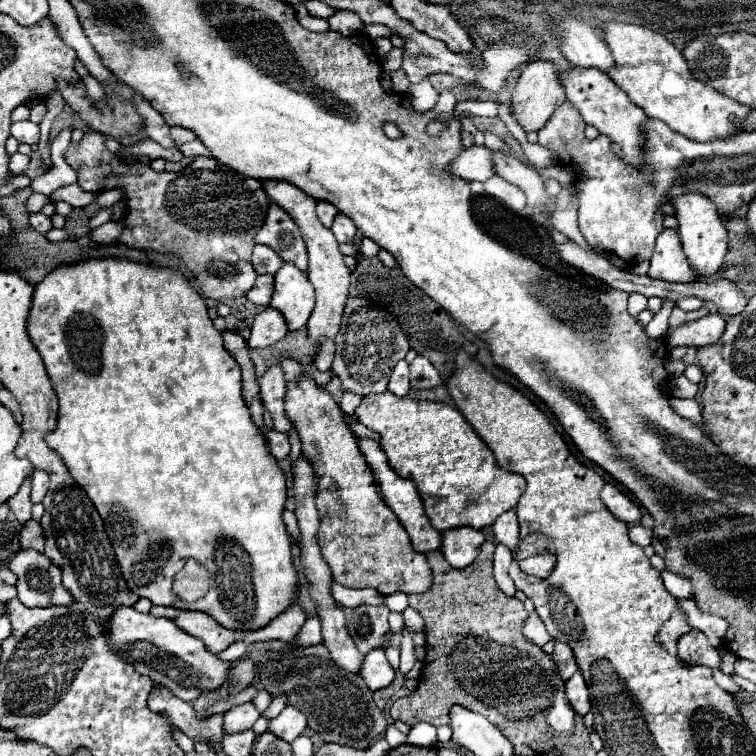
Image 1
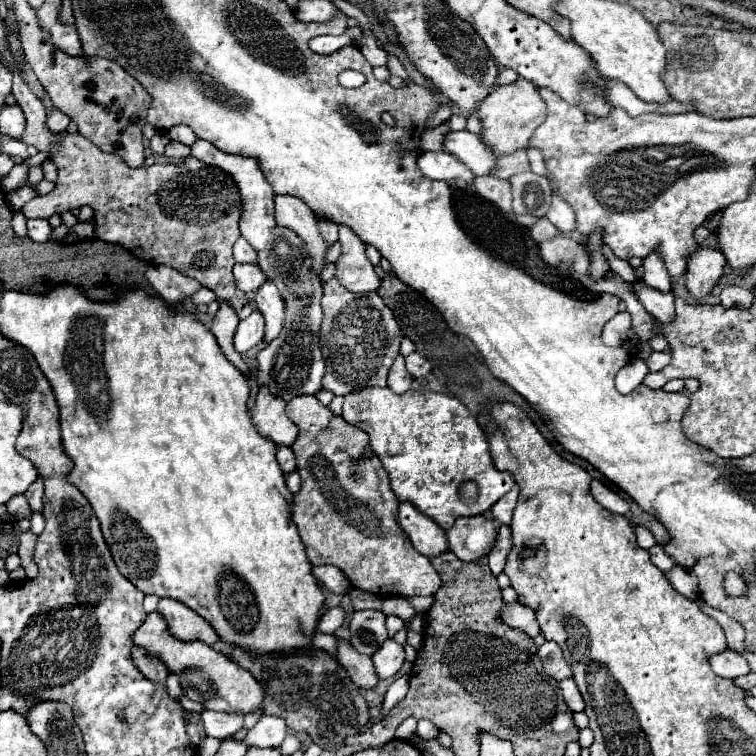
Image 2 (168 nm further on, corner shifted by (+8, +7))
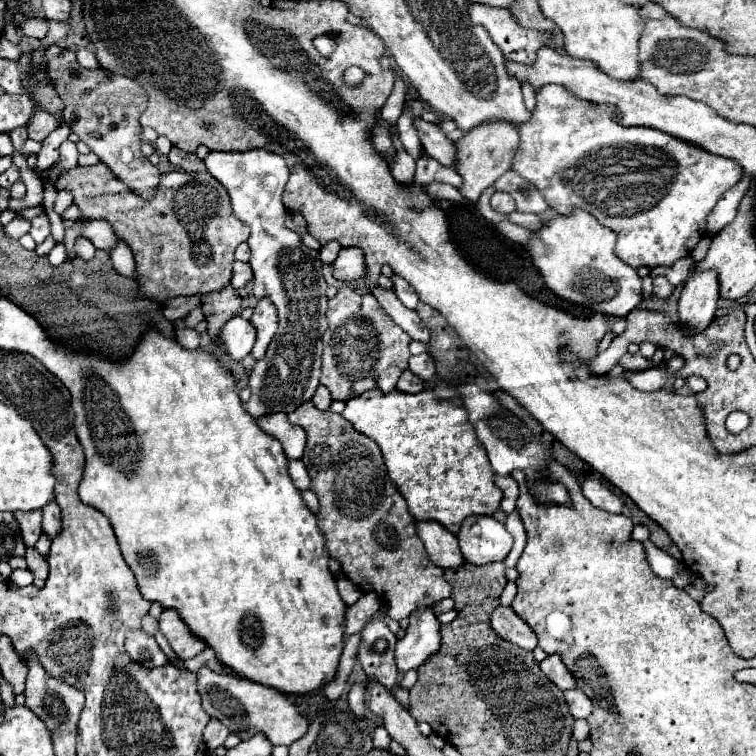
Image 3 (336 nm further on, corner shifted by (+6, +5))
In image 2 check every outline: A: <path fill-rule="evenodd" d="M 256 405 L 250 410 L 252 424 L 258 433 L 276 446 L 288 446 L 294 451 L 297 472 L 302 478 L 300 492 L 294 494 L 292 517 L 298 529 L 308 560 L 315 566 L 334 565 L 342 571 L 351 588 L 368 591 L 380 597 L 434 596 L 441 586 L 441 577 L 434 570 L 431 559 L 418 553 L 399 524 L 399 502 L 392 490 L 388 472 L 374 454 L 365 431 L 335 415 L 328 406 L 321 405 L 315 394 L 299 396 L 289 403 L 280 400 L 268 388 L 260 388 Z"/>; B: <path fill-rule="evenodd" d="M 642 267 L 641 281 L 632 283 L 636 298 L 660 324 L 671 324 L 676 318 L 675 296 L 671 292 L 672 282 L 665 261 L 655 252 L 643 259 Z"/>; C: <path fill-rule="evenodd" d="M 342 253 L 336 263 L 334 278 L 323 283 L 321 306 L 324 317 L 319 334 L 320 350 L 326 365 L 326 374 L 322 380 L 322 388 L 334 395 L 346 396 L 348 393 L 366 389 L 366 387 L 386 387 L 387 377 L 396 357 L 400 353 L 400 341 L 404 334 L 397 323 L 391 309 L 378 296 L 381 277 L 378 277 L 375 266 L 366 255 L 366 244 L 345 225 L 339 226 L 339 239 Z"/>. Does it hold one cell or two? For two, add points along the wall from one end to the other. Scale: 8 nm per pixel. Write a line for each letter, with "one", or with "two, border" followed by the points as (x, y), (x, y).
A: two, border (287, 403), (284, 408), (285, 414), (298, 430), (291, 446)
B: two, border (641, 280), (658, 290), (670, 291)
C: two, border (334, 278), (351, 292), (376, 292)

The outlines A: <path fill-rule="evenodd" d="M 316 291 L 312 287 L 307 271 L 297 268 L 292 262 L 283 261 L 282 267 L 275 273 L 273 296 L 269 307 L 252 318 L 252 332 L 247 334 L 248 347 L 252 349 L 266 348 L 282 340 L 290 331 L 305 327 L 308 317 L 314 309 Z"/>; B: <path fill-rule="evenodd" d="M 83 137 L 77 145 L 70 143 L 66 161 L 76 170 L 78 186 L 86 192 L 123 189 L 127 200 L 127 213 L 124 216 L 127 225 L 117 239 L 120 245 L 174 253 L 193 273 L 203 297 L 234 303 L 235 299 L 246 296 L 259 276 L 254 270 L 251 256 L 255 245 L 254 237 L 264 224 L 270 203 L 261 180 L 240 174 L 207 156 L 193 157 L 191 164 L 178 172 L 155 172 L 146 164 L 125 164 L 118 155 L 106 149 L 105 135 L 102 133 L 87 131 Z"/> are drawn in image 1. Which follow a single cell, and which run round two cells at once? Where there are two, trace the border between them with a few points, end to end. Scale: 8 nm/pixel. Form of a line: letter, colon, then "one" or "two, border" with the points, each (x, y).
A: two, border (269, 306), (274, 307), (283, 316), (289, 331)
B: one

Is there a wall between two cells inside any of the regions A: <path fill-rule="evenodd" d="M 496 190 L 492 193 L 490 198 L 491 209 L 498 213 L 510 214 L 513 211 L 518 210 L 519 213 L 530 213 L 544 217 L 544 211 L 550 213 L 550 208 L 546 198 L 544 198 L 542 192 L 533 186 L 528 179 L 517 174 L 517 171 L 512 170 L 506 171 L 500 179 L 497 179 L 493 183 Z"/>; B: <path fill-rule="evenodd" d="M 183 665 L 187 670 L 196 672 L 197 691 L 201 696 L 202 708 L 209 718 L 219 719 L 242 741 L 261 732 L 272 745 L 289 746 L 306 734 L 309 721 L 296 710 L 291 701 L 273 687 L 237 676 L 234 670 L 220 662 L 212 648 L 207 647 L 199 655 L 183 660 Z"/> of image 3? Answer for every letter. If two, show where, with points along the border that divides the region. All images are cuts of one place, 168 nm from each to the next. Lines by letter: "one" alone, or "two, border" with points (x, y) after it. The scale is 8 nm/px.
A: two, border (496, 190), (507, 192), (517, 209)
B: two, border (196, 672), (201, 666), (205, 665), (218, 673), (236, 676)

